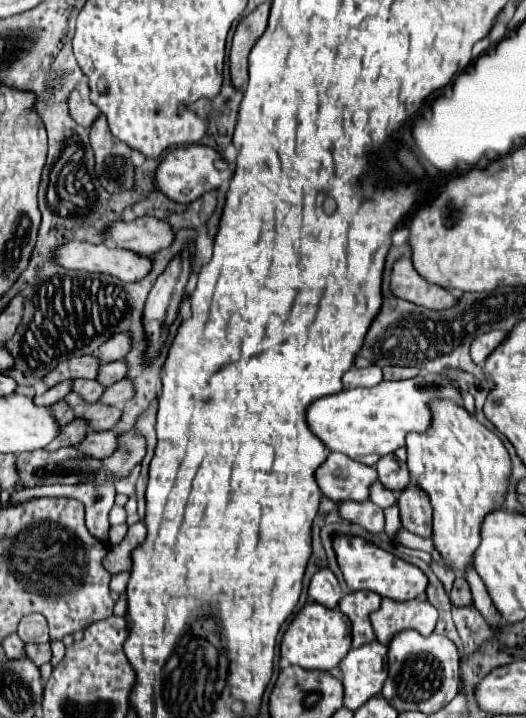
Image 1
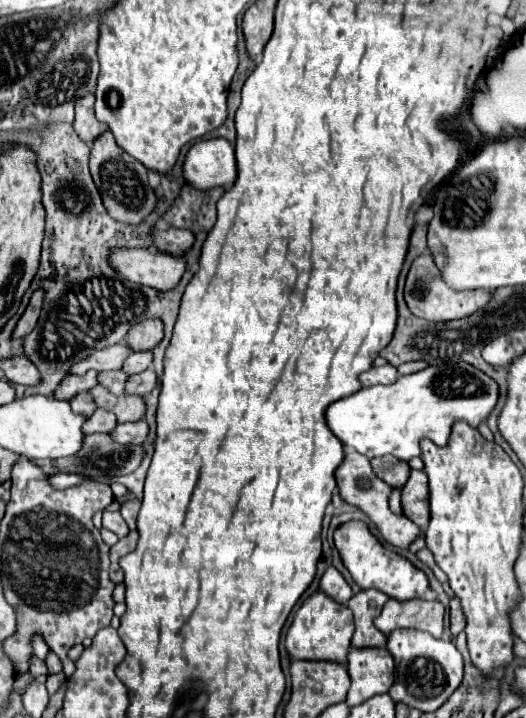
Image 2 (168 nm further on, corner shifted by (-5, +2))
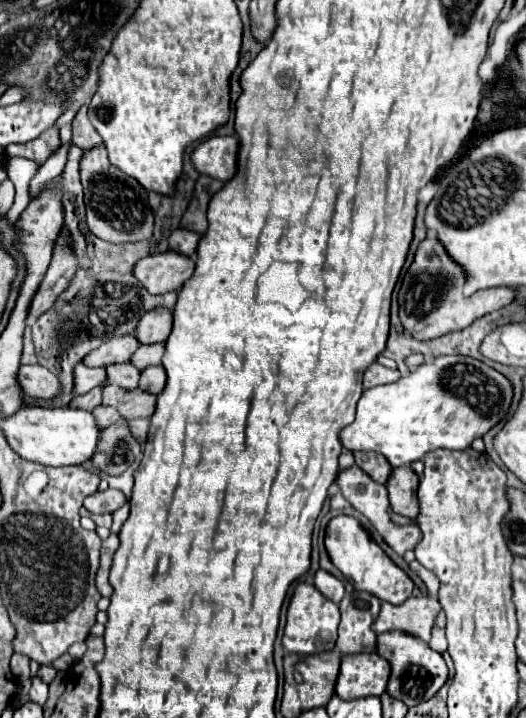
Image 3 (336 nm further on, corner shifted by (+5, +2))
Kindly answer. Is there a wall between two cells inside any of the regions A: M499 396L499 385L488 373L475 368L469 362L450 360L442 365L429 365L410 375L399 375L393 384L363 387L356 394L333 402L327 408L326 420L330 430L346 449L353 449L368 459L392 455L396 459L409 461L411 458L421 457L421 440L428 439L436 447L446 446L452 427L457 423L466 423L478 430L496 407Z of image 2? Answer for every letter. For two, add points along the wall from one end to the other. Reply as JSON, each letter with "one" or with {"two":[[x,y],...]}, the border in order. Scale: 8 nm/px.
{"A":"one"}

